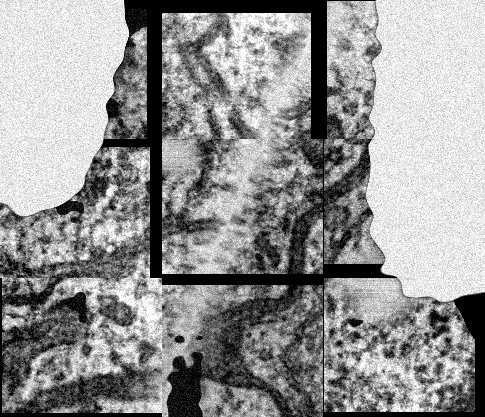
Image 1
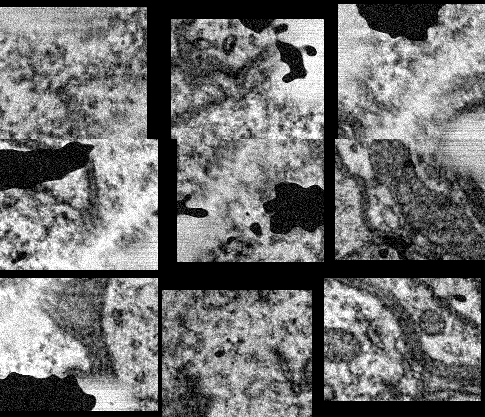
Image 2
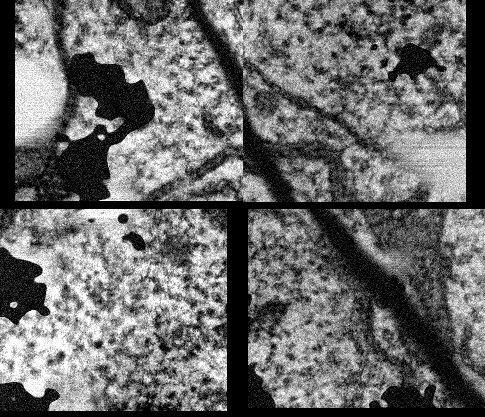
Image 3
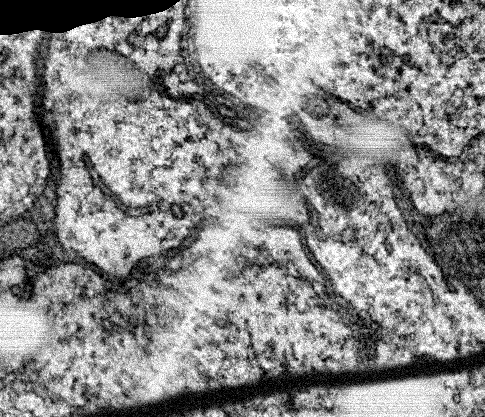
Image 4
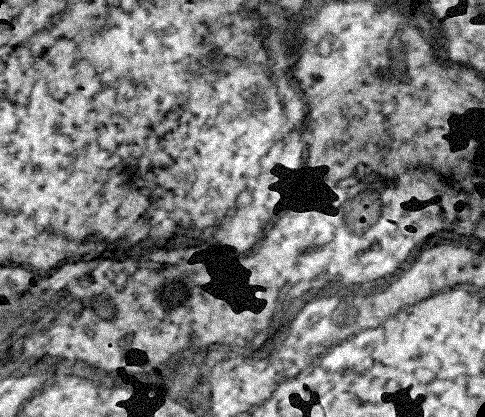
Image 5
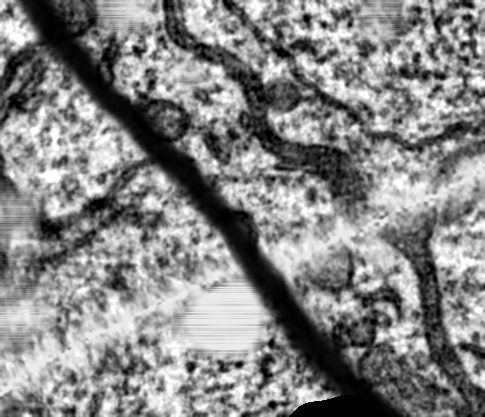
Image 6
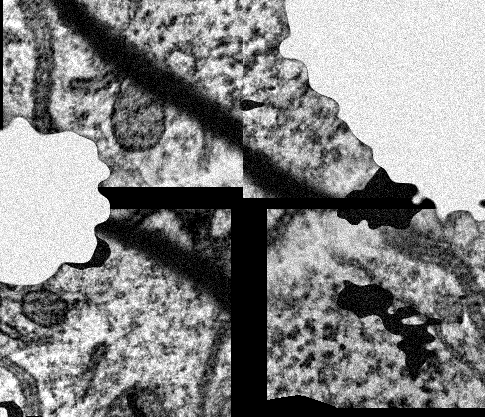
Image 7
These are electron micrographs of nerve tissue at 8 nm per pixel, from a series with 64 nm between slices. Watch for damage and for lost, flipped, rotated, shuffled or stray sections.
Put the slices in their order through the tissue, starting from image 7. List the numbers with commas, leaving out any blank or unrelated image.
7, 6, 5, 2, 1, 3, 4

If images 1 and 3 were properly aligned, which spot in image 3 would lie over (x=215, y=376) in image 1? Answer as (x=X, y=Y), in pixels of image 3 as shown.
(x=429, y=230)

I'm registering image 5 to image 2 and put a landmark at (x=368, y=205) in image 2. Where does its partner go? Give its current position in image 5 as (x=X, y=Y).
(x=24, y=272)

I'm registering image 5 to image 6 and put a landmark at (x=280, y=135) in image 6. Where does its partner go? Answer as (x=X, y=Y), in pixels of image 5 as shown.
(x=311, y=303)

